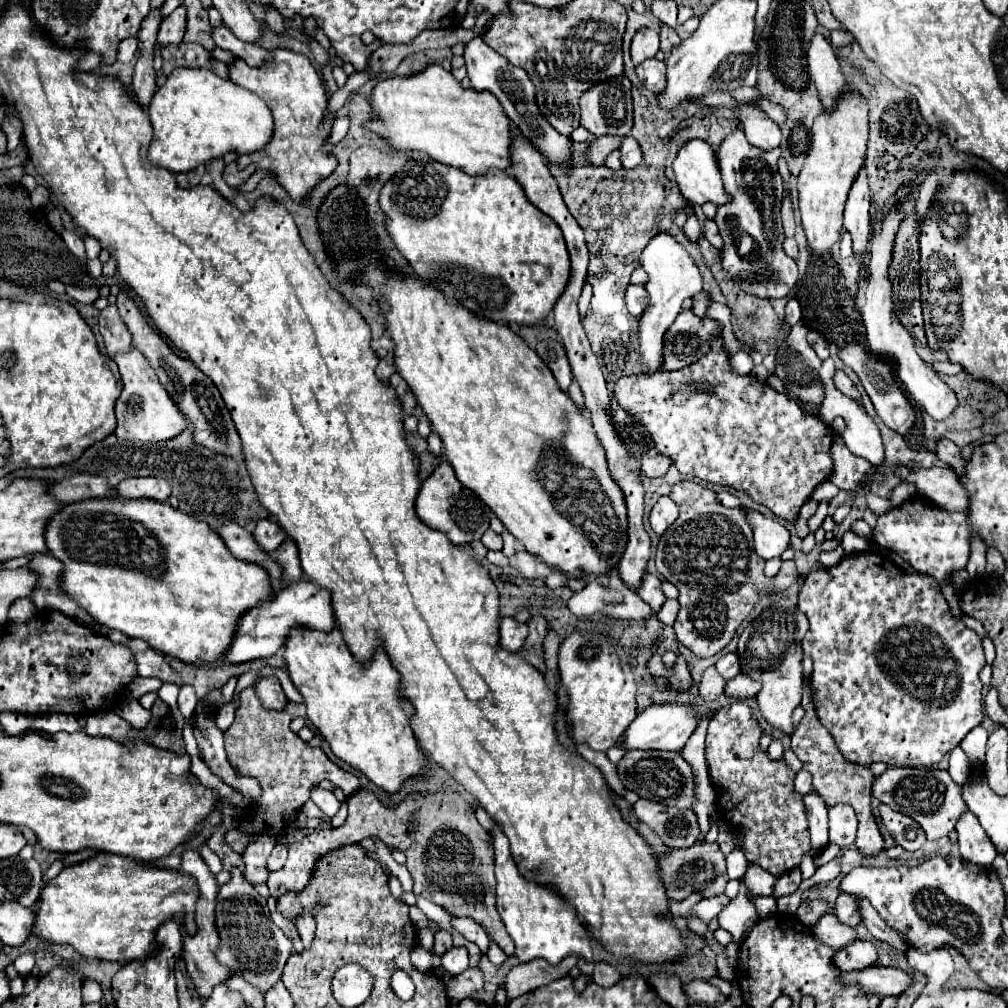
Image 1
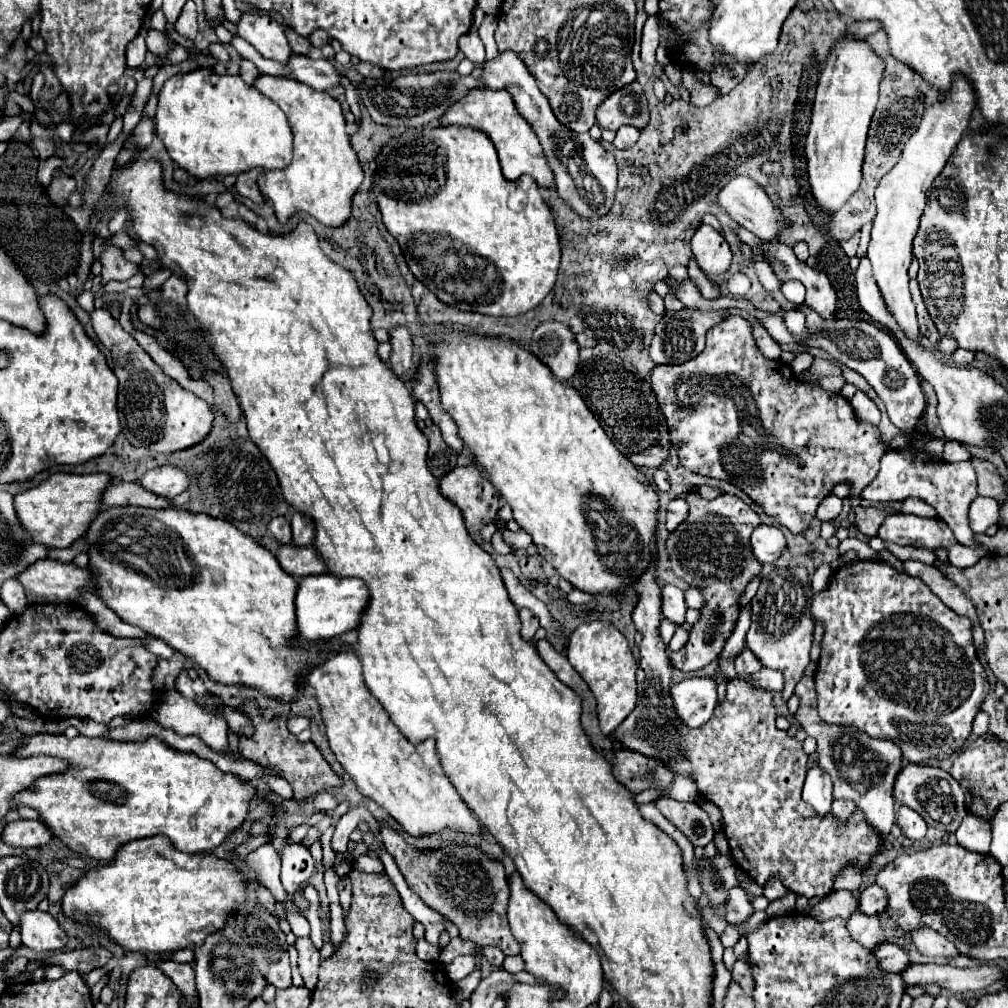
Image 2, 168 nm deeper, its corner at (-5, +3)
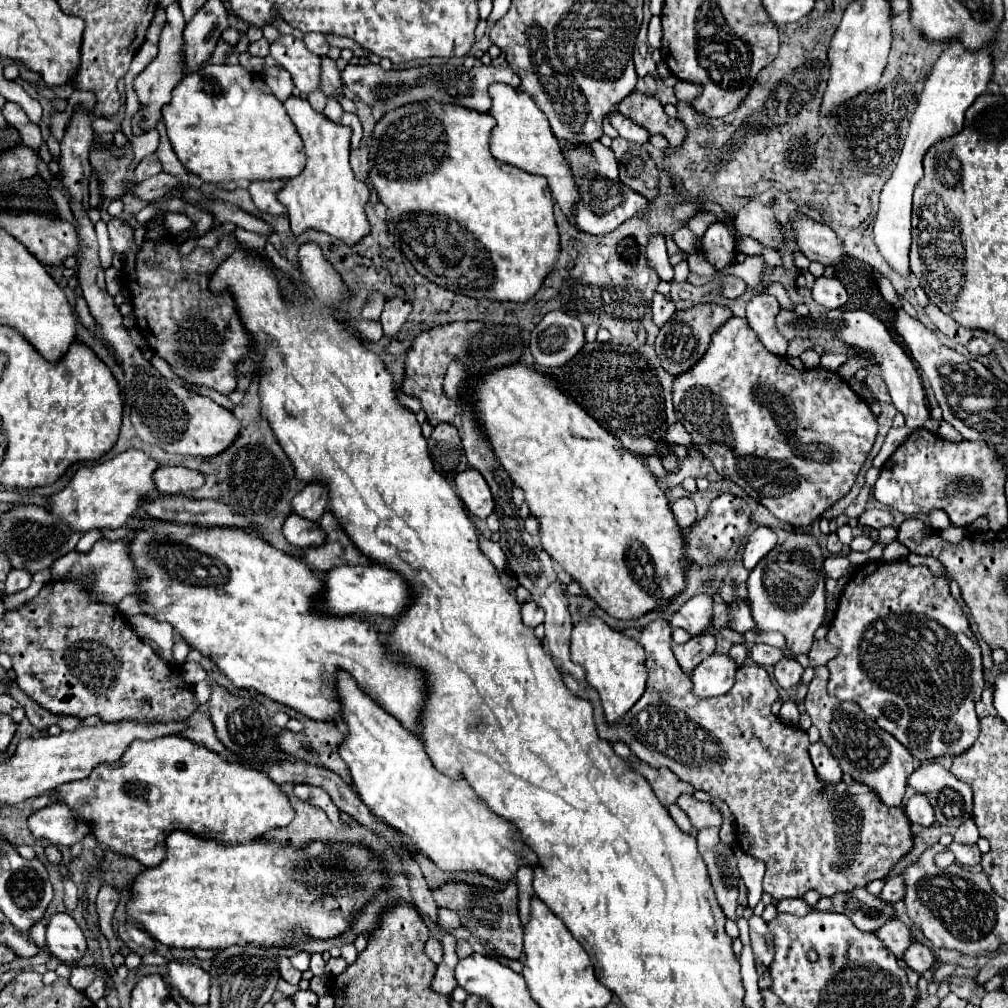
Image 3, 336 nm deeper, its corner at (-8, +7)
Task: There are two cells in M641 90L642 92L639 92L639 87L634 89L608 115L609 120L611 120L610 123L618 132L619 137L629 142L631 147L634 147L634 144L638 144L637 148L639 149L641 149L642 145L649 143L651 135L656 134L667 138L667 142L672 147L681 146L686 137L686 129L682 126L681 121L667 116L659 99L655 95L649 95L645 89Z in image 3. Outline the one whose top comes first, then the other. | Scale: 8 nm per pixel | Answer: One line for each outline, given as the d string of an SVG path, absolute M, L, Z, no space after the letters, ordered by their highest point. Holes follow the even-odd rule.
M637 87L616 106L622 115L645 128L651 135L664 136L672 147L681 146L685 141L686 129L681 121L667 116L664 106L655 95Z
M612 110L608 117L619 137L629 142L631 147L634 147L634 144L638 144L637 148L641 149L642 145L649 143L651 134L630 118L622 115L618 110Z

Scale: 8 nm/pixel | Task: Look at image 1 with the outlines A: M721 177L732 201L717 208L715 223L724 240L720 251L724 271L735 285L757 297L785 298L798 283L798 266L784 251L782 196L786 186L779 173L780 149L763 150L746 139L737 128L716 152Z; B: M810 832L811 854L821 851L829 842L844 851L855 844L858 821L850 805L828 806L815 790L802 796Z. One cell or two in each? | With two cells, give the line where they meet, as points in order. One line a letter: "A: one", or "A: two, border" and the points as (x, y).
A: one
B: two, border (828, 806), (827, 828), (830, 841)

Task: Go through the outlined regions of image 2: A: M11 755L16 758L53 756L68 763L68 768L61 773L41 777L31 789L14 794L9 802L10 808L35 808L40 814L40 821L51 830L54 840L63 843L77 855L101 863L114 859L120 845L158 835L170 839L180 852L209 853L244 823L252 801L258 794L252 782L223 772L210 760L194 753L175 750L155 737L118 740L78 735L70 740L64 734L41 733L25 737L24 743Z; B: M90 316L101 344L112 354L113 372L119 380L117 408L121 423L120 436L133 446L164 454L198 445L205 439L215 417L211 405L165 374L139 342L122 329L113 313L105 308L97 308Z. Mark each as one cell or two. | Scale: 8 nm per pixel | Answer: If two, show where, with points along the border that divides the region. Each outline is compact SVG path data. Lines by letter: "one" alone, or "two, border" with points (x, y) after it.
A: one
B: one

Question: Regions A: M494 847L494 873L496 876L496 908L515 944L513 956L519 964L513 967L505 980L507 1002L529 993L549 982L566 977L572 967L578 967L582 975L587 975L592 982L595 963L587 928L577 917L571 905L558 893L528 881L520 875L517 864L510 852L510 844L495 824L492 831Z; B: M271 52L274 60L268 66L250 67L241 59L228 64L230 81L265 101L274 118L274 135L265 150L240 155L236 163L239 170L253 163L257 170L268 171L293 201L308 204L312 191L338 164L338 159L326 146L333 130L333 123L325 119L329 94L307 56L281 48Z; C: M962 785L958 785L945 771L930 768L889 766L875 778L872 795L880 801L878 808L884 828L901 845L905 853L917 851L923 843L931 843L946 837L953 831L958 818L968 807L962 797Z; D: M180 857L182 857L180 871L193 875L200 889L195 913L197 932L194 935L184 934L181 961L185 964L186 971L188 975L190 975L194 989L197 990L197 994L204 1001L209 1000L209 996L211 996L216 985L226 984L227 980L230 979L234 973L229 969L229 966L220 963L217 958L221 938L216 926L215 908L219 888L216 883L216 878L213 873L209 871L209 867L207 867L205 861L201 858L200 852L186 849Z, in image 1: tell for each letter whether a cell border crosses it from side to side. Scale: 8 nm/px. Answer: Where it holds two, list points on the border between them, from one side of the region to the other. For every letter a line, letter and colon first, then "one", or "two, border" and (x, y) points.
A: two, border (519, 964), (534, 959), (557, 964), (565, 957), (574, 955), (577, 958), (576, 966)
B: one
C: two, border (880, 804), (886, 804), (890, 808), (910, 816), (924, 832), (927, 842)
D: one

